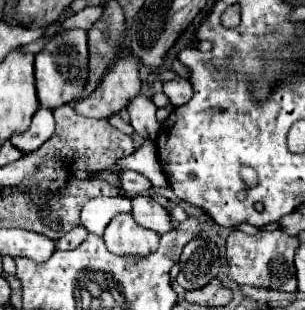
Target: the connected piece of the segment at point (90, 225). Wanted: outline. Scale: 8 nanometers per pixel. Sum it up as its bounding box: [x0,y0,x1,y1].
[80,196,132,236]

